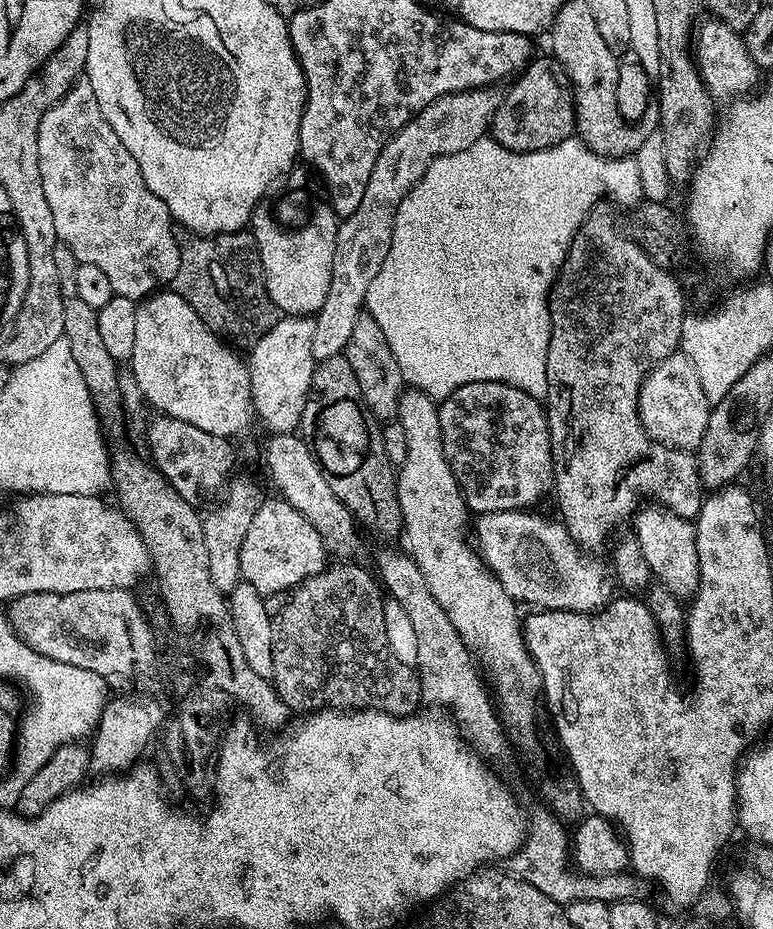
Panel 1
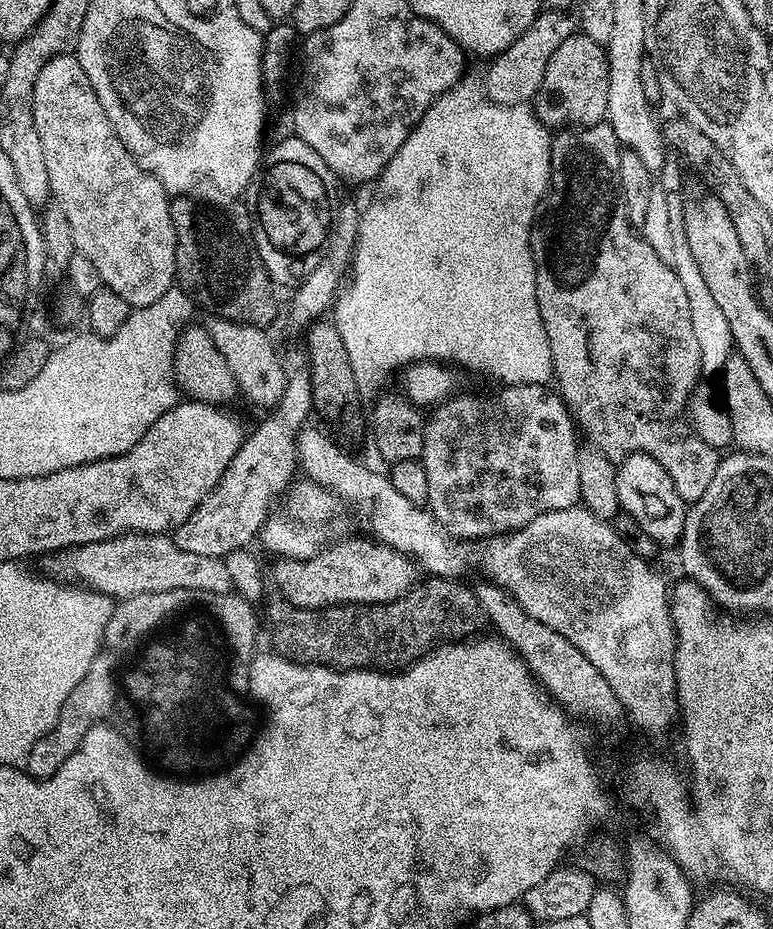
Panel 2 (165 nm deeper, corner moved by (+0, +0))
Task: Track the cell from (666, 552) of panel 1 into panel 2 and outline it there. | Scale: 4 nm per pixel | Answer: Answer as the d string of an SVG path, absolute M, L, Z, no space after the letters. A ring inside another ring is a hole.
M632 454L619 461L616 469L617 502L627 516L634 518L646 534L655 540L657 545L679 545L680 535L684 532L686 501L674 490L674 482L670 482L670 474L662 470L662 466L650 454Z

